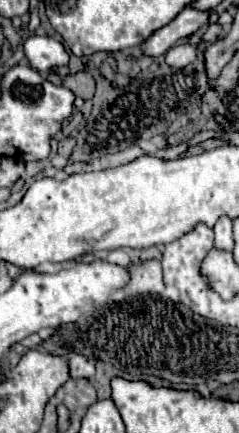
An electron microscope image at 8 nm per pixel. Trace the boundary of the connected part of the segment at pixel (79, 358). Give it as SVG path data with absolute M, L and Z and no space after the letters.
M74 355L68 359L70 363L70 375L72 377L92 377L94 375L94 361L84 355Z

